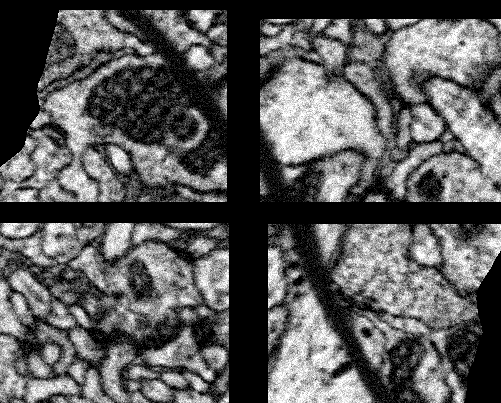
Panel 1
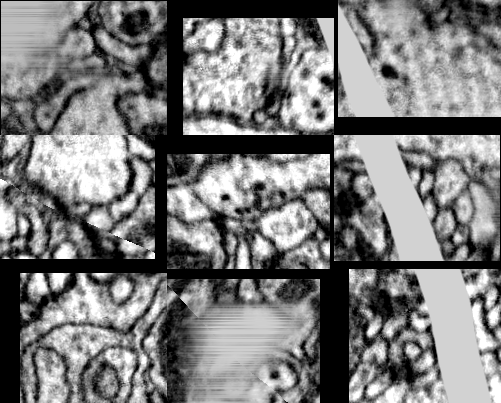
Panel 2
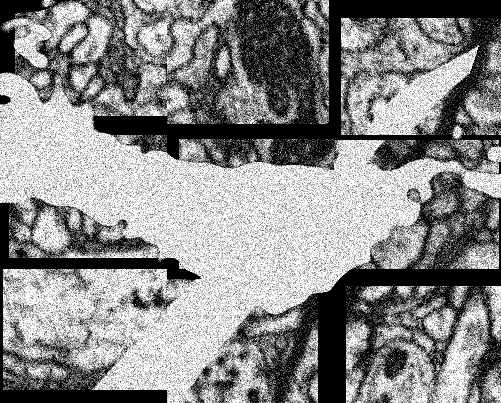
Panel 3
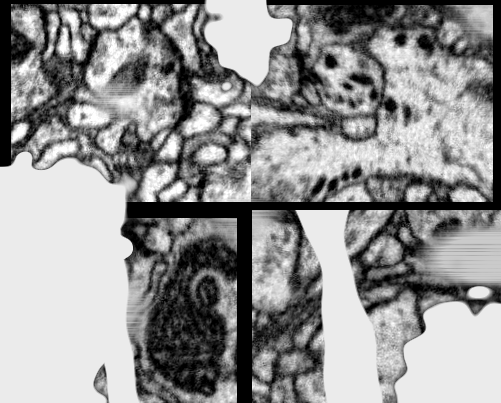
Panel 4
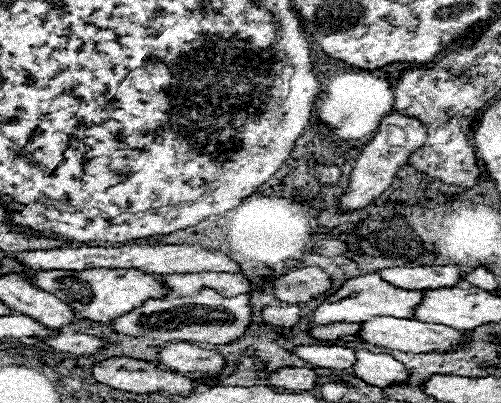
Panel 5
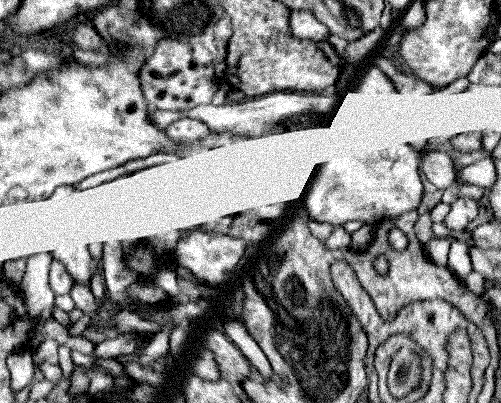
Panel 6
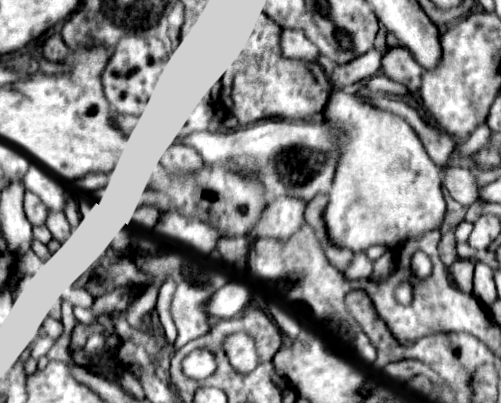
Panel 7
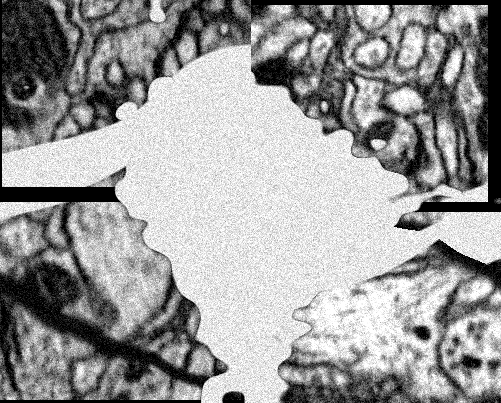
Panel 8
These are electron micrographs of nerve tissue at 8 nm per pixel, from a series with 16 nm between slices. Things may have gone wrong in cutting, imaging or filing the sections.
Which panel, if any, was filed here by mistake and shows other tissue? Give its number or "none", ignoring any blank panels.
5

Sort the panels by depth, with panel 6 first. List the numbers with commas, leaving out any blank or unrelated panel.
6, 7, 8, 2, 1, 3, 4

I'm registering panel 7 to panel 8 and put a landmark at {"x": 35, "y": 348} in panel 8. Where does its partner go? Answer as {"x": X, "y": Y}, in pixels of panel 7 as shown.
{"x": 248, "y": 80}

